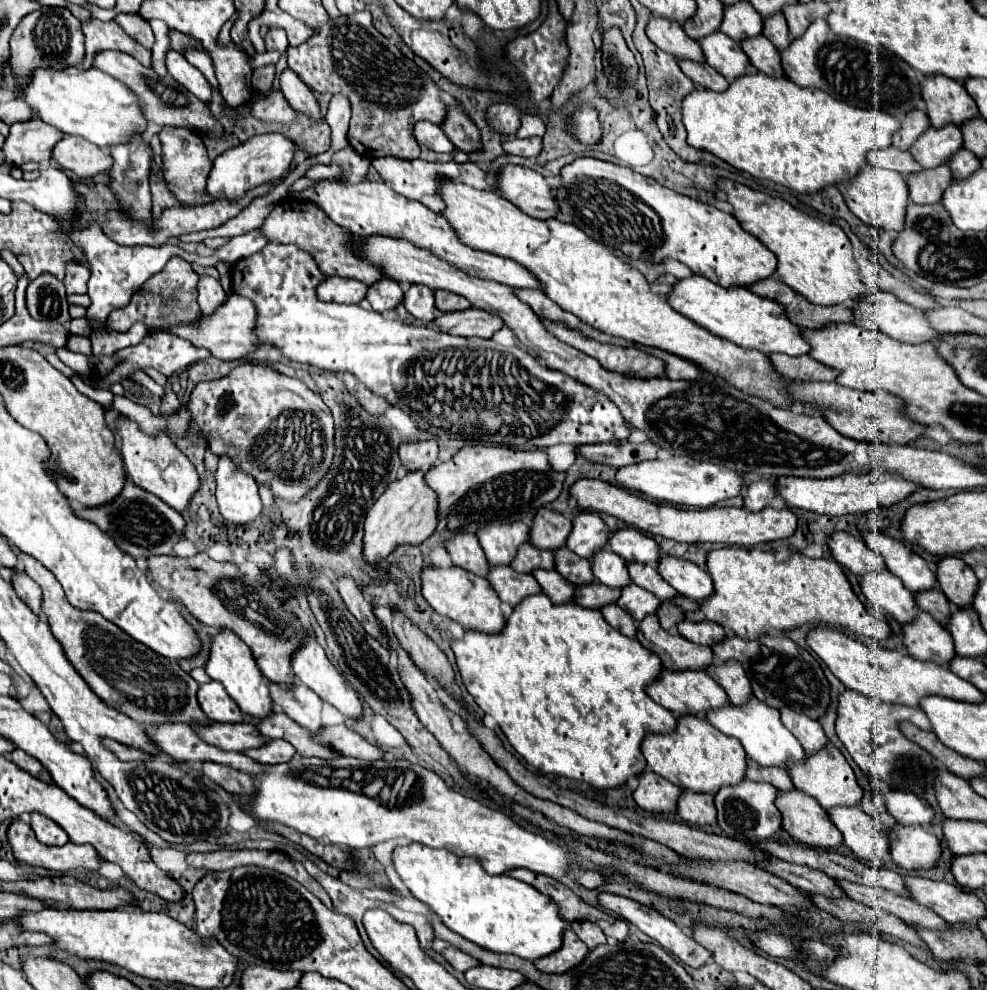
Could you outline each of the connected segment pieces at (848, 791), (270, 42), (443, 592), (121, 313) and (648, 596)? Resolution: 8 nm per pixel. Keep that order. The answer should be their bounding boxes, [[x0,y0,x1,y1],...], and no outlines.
[[788,743,864,809],[264,29,290,55],[422,567,506,633],[106,255,200,331],[618,585,660,621]]

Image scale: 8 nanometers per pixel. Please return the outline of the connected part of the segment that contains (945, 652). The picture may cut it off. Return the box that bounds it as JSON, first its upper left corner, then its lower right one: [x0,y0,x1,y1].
[904,613,956,669]

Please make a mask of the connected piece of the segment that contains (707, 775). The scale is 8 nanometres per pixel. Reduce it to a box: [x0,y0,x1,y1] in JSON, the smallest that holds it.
[642,717,748,793]

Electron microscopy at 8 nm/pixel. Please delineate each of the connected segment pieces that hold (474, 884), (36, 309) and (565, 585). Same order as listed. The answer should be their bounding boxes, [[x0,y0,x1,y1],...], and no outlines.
[[392,843,568,961],[26,273,68,323],[532,569,576,605]]

